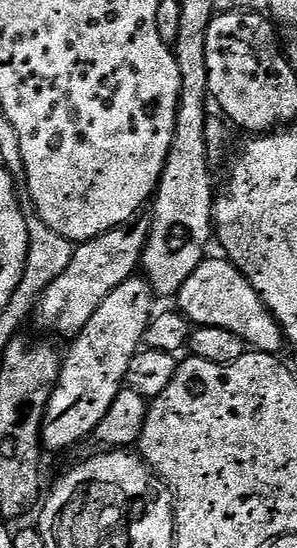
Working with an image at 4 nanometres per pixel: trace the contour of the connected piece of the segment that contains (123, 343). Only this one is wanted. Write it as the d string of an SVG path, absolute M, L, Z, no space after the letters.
M134 277L123 281L123 285L107 293L103 305L95 309L91 321L87 321L87 325L83 325L81 332L70 342L73 344L70 345L69 352L67 350L64 352L61 372L53 385L53 392L45 410L45 420L41 422L41 446L46 452L65 451L68 447L83 442L84 439L88 440L99 425L99 421L107 417L107 409L111 409L115 397L125 387L125 374L127 365L131 365L131 357L135 357L135 353L143 346L145 330L155 314L153 302L155 302L153 288L144 278Z

